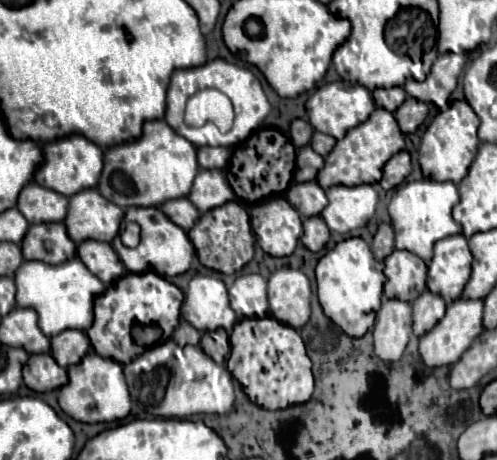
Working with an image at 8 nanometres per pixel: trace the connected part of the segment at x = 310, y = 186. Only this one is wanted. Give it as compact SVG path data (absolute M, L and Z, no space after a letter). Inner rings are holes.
M294 182L290 184L290 188L286 190L286 198L290 200L290 204L294 204L294 208L298 208L302 218L308 216L318 216L324 206L328 204L324 190L320 188L318 182Z

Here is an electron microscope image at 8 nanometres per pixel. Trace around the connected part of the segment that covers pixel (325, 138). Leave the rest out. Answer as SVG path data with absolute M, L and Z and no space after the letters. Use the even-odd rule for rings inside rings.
M314 132L312 142L310 142L310 146L312 146L320 156L326 156L326 154L334 148L334 144L336 144L336 140L334 140L332 136L328 136L328 134L322 134L322 132Z

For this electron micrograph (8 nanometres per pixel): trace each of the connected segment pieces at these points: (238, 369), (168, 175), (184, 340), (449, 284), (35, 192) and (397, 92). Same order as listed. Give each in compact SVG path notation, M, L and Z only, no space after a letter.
M242 318L230 336L232 344L232 354L228 358L228 370L230 374L242 384L244 394L258 406L268 408L268 410L278 410L278 408L288 408L294 404L304 404L310 400L312 390L314 390L314 376L312 376L312 364L306 354L304 340L300 334L290 328L288 324L278 324L274 318Z
M152 120L144 122L144 130L138 140L116 144L106 150L98 192L102 192L106 200L114 200L120 208L160 206L166 200L188 196L196 172L196 146L174 132L164 120Z
M180 320L178 328L176 328L174 334L172 334L172 340L174 340L178 346L198 344L198 342L200 342L200 332L198 332L194 326L186 324L186 320Z
M462 234L438 240L434 246L434 258L428 268L428 290L442 296L448 304L460 298L470 278L472 252L468 240Z
M34 182L26 184L26 188L22 188L18 196L18 210L32 224L62 222L66 218L66 204L68 204L66 196L50 192L48 188L42 188Z
M394 86L394 88L378 88L372 92L376 106L386 108L388 112L394 112L404 100L406 100L406 92L401 86Z

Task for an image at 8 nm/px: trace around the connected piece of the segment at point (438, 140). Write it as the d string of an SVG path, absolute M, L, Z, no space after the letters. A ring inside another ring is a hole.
M456 100L452 106L444 112L440 112L430 126L426 128L420 144L420 166L422 174L430 180L442 180L442 182L454 182L458 184L472 164L476 150L478 150L478 116L470 108L466 100Z

